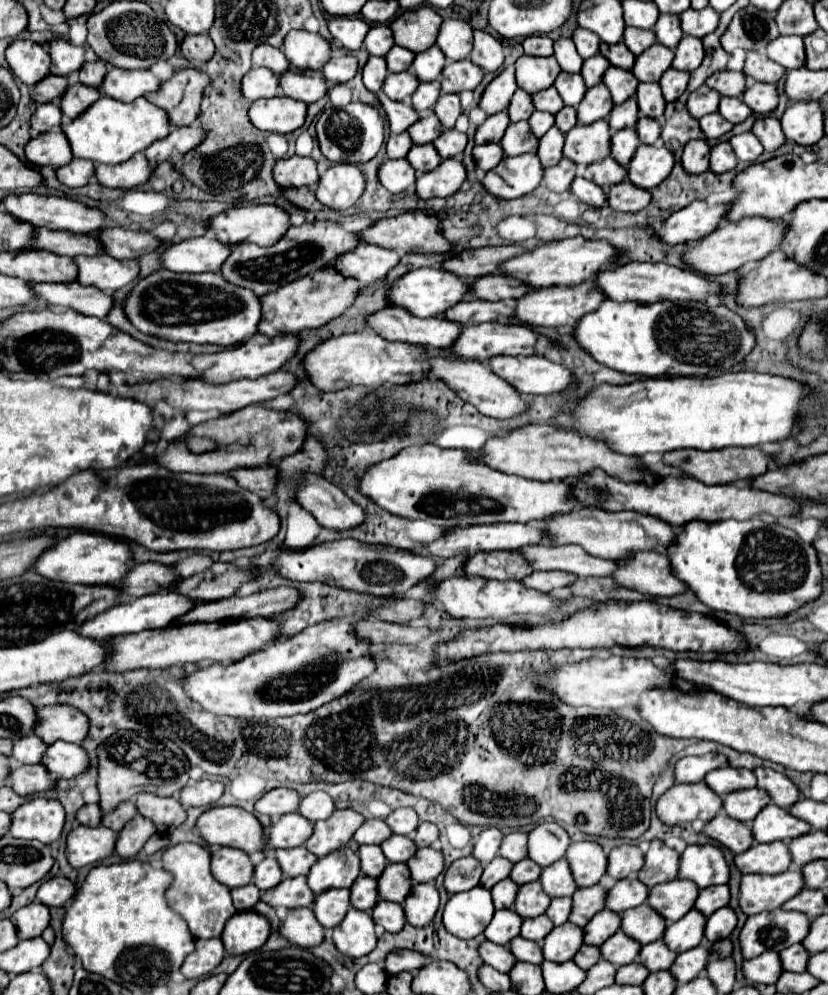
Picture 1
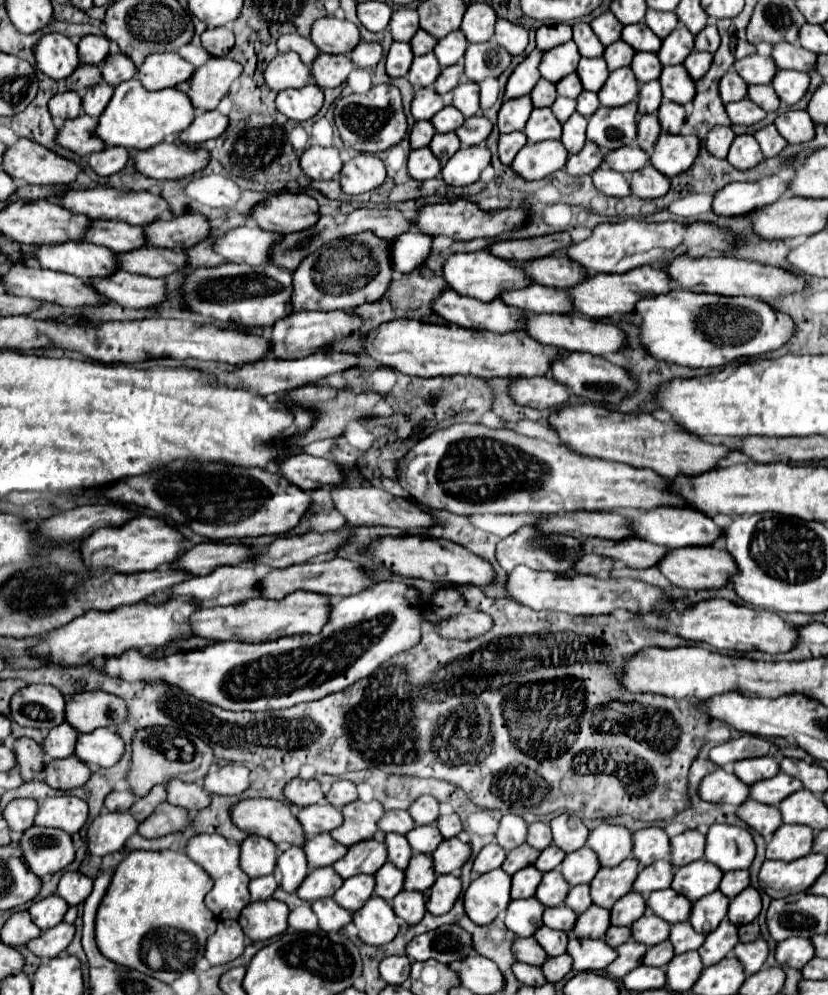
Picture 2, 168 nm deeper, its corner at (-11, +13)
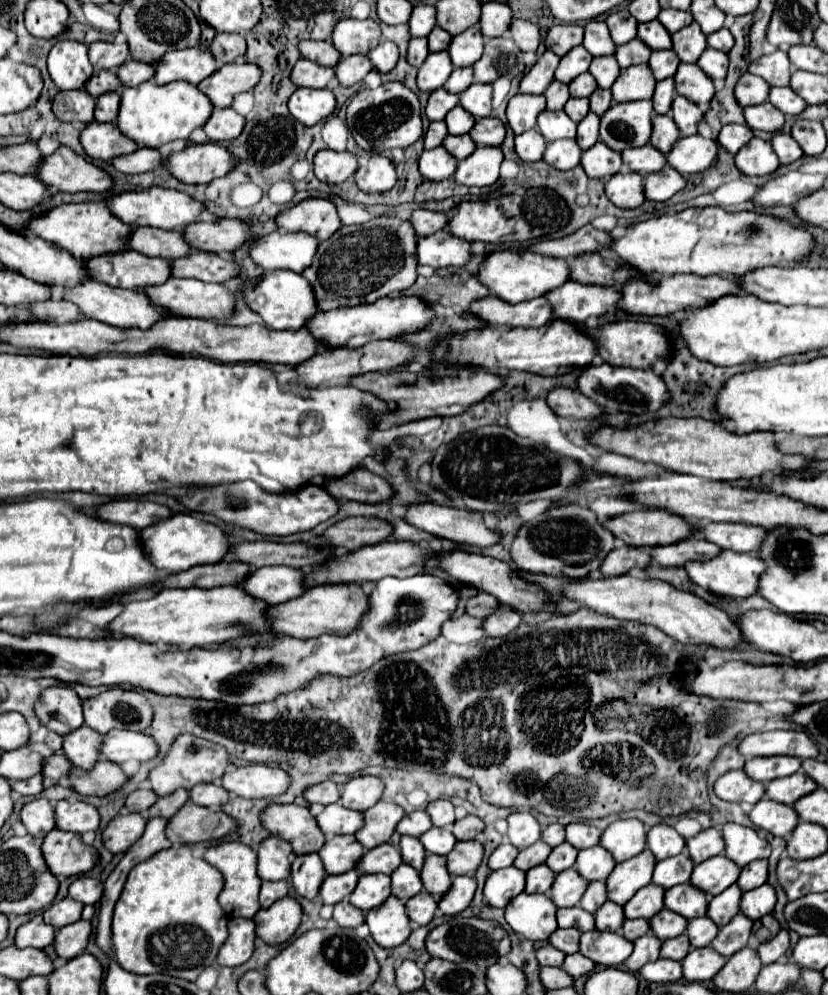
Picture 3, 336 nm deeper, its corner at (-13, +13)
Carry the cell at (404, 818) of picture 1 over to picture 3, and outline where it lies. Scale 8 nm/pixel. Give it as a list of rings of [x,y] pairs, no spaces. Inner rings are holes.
[[[437,799],[429,803],[427,813],[431,815],[431,821],[435,827],[451,827],[455,823],[455,807],[447,799]]]

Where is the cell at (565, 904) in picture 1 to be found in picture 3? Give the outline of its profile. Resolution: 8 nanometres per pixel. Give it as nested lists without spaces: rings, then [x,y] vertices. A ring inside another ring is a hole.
[[[593,881],[587,887],[583,899],[579,901],[579,907],[583,907],[589,913],[595,913],[605,901],[607,901],[607,885],[605,885],[605,881]]]

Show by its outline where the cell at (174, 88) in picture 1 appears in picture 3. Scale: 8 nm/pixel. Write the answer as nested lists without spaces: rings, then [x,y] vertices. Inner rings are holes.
[[[239,61],[217,69],[211,77],[199,83],[199,89],[211,97],[215,107],[231,107],[233,97],[251,91],[261,79],[261,69],[255,63]]]

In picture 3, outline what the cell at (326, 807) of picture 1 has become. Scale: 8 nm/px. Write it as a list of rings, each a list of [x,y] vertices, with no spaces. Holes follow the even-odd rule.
[[[375,775],[353,777],[345,785],[339,803],[347,809],[353,809],[353,811],[367,811],[369,807],[373,807],[381,799],[383,789],[385,789],[383,781]]]

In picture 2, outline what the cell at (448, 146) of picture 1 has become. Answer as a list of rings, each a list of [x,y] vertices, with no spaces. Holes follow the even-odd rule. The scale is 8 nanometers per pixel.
[[[475,115],[475,117],[469,117],[455,133],[463,145],[481,145],[481,143],[485,143],[487,135],[491,133],[491,127],[493,125],[487,117]]]

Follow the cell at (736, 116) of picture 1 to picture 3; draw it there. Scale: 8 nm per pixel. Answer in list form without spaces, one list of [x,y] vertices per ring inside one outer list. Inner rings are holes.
[[[773,87],[769,93],[769,101],[785,115],[801,115],[809,105],[803,101],[791,87]]]

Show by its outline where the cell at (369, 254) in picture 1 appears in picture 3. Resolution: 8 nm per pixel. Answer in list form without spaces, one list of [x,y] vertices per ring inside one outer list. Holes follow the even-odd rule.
[[[439,231],[427,237],[419,237],[417,257],[421,265],[429,265],[433,269],[443,267],[463,267],[471,261],[473,249],[471,243],[451,235],[451,231]]]

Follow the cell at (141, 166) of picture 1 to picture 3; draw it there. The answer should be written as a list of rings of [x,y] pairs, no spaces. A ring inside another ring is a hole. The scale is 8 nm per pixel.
[[[219,143],[189,145],[181,153],[165,157],[165,167],[183,183],[209,183],[225,177],[239,165],[239,159]]]

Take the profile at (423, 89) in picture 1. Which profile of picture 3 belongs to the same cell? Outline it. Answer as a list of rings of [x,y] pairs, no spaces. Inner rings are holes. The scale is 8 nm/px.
[[[463,67],[463,69],[453,69],[451,77],[447,79],[447,83],[443,85],[447,91],[451,93],[461,93],[465,91],[469,85],[473,83],[473,69],[471,67]]]

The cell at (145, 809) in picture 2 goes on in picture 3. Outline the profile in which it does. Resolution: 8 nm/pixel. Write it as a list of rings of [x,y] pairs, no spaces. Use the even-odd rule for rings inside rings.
[[[177,789],[171,797],[159,797],[157,803],[149,809],[149,817],[171,819],[187,801],[189,801],[189,791],[187,789]]]

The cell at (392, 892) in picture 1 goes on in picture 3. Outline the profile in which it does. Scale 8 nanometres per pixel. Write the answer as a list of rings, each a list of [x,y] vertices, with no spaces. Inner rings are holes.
[[[427,855],[425,865],[421,869],[421,881],[427,893],[445,895],[453,885],[453,879],[447,871],[447,859],[439,855]]]

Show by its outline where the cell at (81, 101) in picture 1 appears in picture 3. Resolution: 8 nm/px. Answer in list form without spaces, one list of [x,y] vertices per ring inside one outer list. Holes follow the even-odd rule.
[[[107,93],[103,97],[97,97],[97,109],[95,109],[95,119],[99,123],[115,123],[117,121],[117,113],[119,113],[119,103],[121,103],[121,95],[115,93]]]

